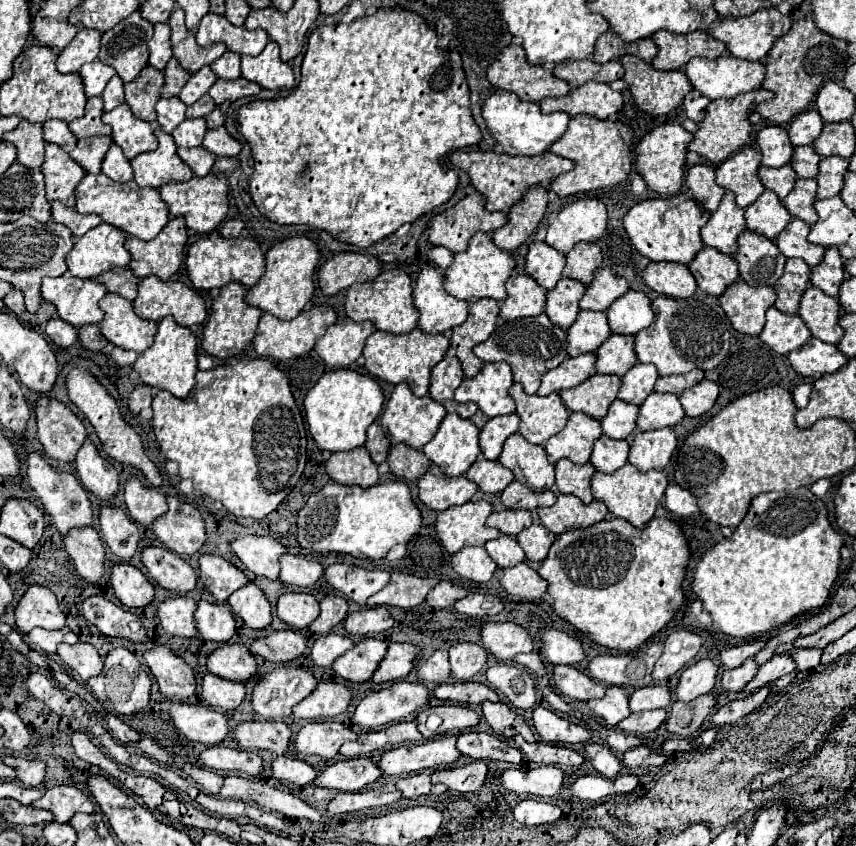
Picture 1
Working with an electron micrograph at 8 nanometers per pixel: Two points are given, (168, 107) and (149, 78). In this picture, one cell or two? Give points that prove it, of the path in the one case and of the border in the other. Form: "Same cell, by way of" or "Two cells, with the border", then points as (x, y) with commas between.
Two cells, with the border (155, 124), (157, 121), (156, 105), (162, 97)

